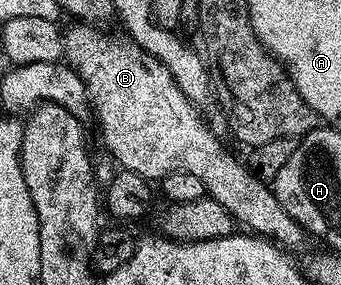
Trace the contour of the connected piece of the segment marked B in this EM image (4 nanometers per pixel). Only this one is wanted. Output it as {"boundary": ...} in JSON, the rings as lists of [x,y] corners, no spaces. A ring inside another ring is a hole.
{"boundary":[[[82,23],[72,24],[71,30],[63,33],[63,57],[66,64],[85,83],[90,108],[93,110],[94,120],[99,120],[99,133],[103,136],[103,145],[116,157],[122,168],[133,171],[137,175],[146,177],[148,181],[158,182],[165,175],[173,171],[189,171],[197,179],[201,179],[206,196],[217,199],[225,211],[233,215],[233,219],[244,230],[258,235],[284,250],[299,249],[303,245],[305,231],[281,207],[275,198],[275,190],[268,182],[256,177],[246,164],[241,165],[207,130],[202,119],[199,118],[200,110],[191,104],[177,83],[173,75],[169,75],[169,67],[155,57],[148,57],[136,41],[127,35],[110,37],[102,33],[102,28]]]}

